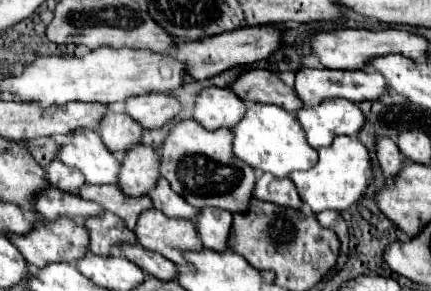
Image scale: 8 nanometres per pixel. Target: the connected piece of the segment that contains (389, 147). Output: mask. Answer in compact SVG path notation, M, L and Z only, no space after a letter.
M389 137L377 139L377 159L379 159L379 165L381 165L387 179L393 179L401 171L399 167L403 167L401 151L399 151L397 143Z

